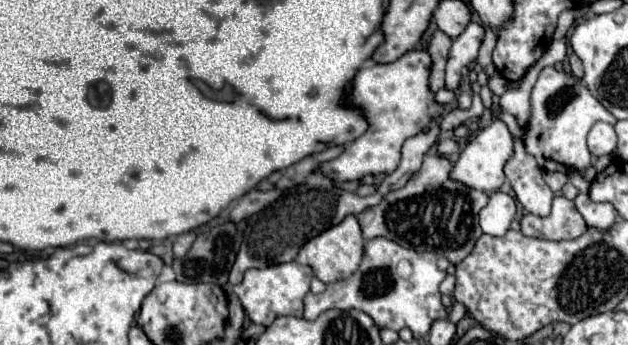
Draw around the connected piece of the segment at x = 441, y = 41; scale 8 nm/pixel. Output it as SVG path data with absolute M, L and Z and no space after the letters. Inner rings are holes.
M436 30L430 38L428 52L432 54L432 74L430 74L430 86L434 92L444 88L444 70L448 62L448 52L452 46L452 38L446 36L442 30Z

